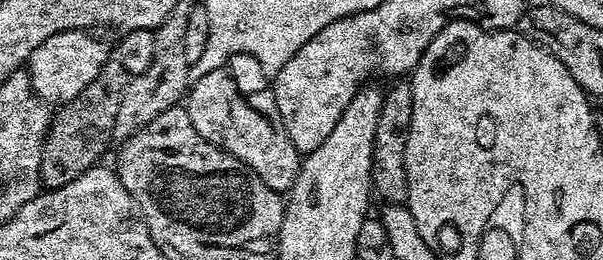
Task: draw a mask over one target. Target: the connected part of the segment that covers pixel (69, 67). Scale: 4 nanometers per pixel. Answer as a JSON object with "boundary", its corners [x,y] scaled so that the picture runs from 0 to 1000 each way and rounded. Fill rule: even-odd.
{"boundary":[[[153,115],[91,127],[91,142],[78,142],[78,158],[71,158],[71,173],[51,204],[45,269],[55,308],[58,358],[73,396],[111,400],[131,373],[131,358],[138,358],[138,342],[144,342],[158,296],[164,296],[171,250],[184,219],[184,196],[174,185],[171,154],[154,135],[159,131]]]}

